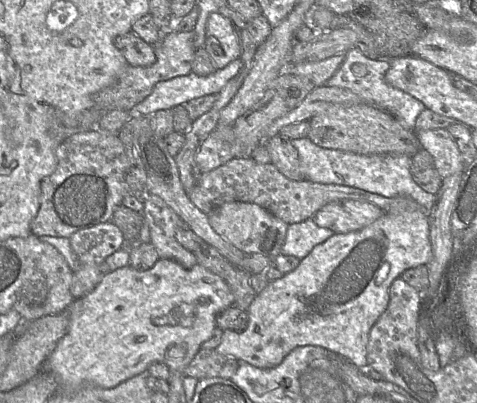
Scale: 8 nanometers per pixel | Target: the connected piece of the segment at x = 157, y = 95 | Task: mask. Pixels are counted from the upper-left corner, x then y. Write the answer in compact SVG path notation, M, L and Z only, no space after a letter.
M238 58L207 76L191 72L188 75L161 81L155 85L149 96L134 107L133 113L148 116L160 110L183 106L190 100L205 95L217 95L242 68L243 62Z

